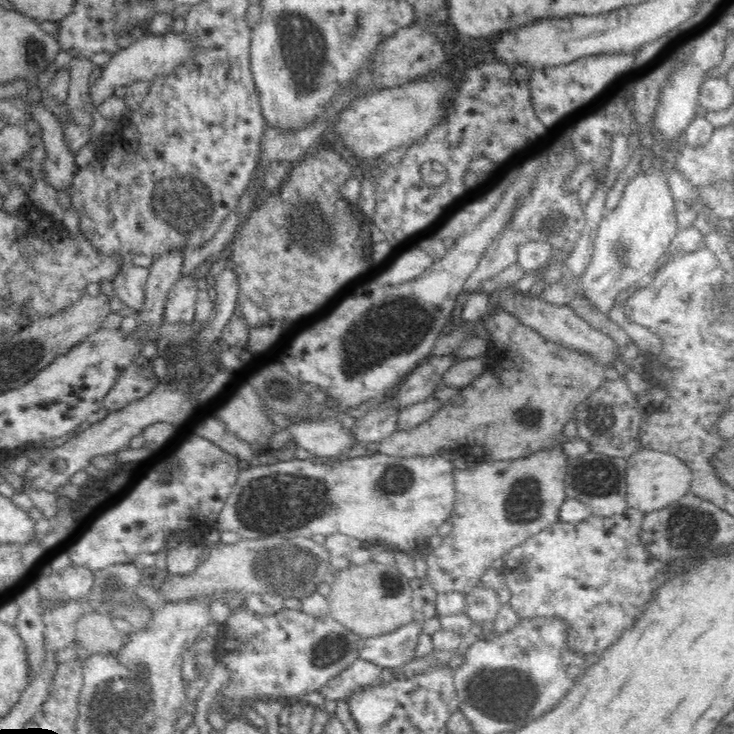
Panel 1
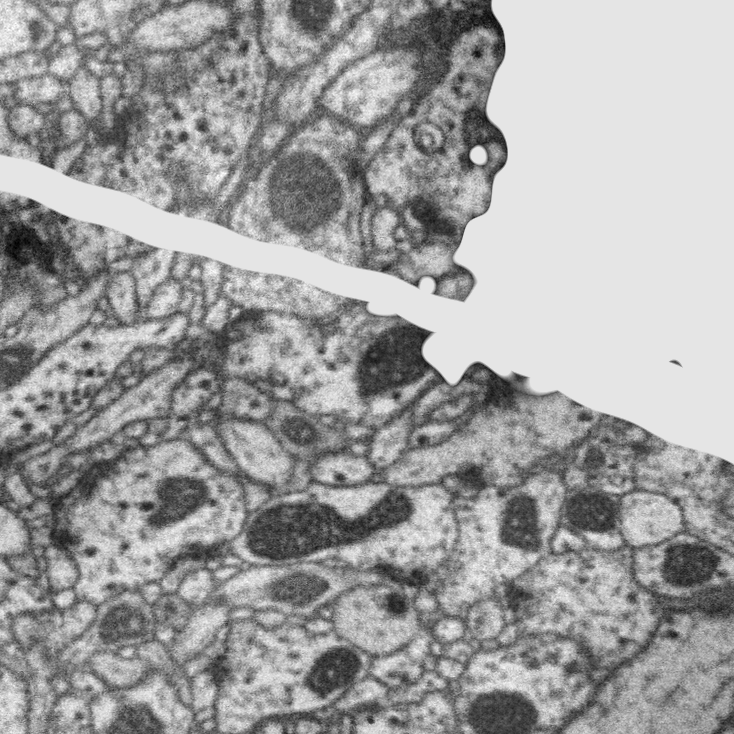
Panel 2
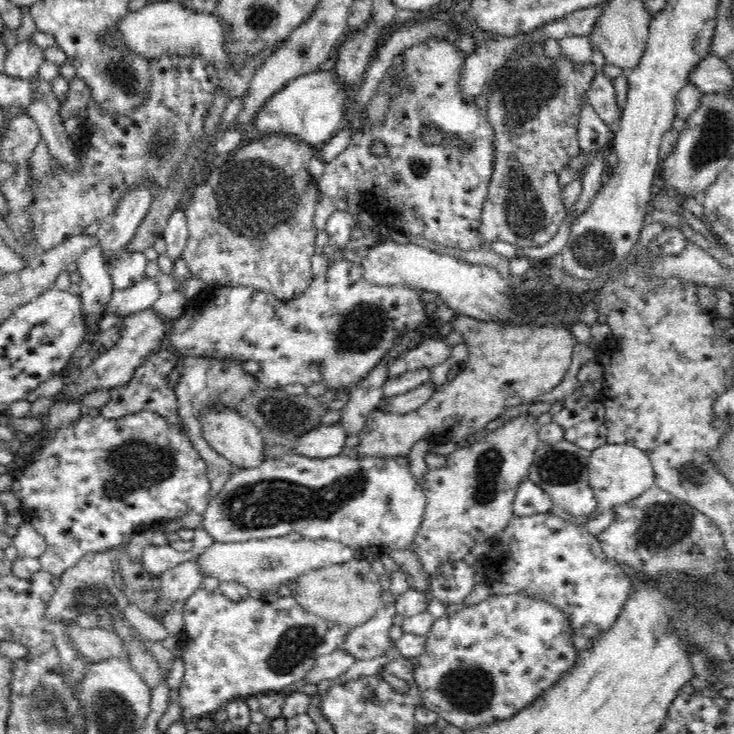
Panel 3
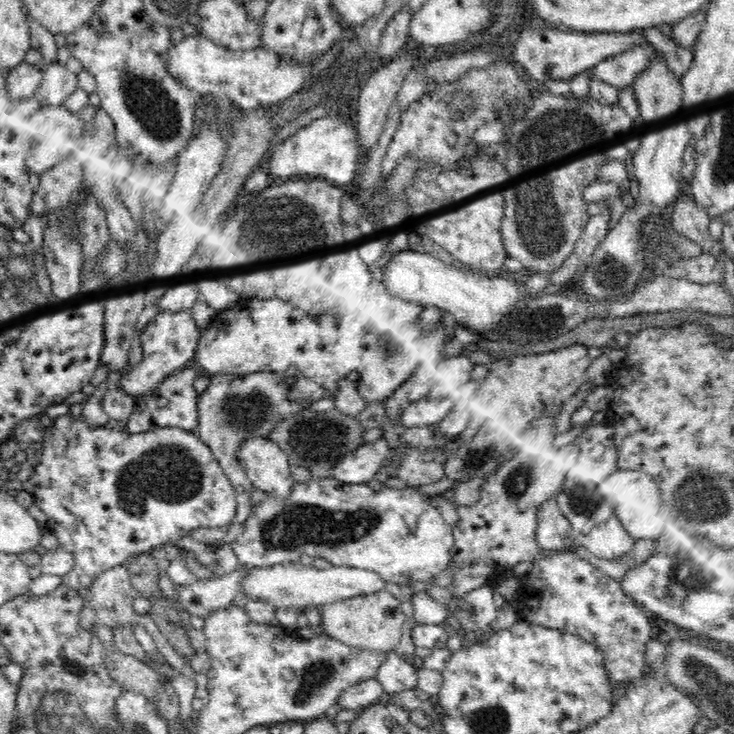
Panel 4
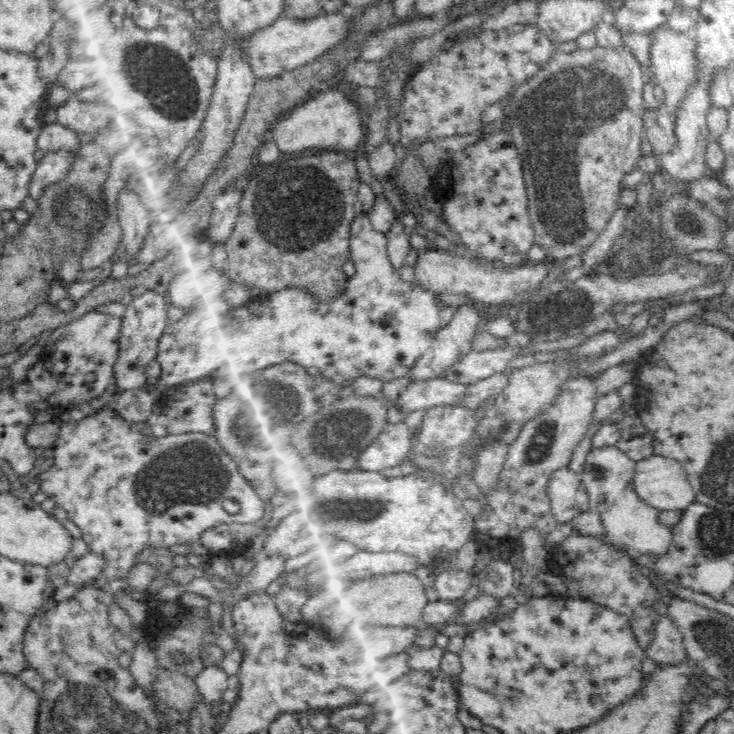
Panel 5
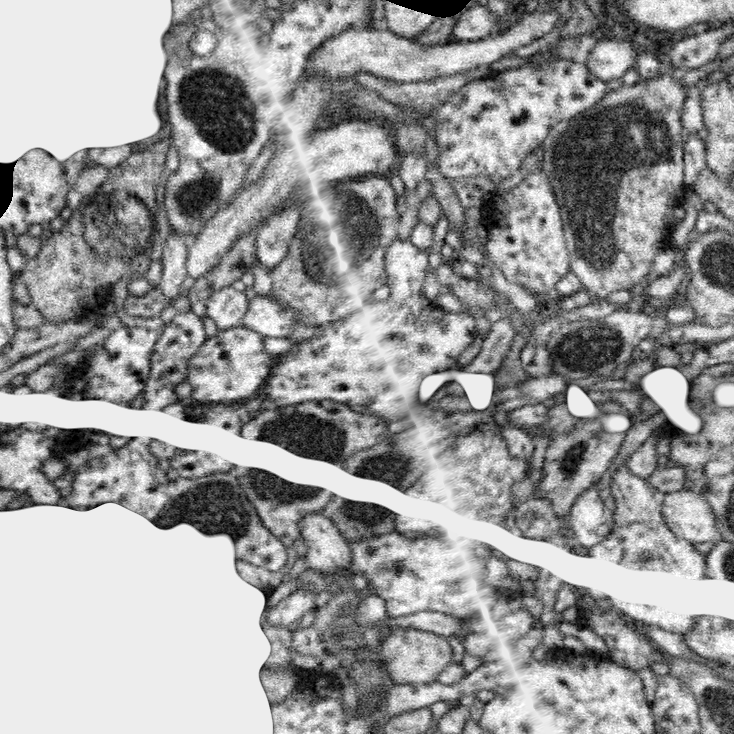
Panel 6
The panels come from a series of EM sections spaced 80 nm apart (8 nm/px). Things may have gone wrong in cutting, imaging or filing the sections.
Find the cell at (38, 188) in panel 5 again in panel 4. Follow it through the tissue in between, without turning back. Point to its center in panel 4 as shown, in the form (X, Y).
(56, 189)

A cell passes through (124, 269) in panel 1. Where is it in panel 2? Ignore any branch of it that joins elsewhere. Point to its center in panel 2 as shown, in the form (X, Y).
(121, 296)

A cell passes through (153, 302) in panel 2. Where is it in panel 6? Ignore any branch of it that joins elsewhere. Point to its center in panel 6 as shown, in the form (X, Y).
(228, 308)

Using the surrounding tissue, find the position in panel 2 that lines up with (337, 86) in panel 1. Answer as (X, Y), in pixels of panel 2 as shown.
(339, 47)

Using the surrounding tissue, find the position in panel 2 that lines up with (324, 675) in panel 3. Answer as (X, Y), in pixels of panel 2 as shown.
(362, 700)

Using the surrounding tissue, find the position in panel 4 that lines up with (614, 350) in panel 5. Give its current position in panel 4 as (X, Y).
(587, 364)

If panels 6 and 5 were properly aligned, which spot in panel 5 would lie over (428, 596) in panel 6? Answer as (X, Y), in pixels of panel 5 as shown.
(403, 537)

